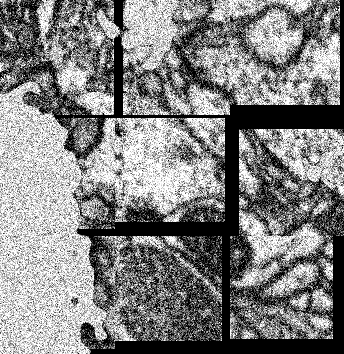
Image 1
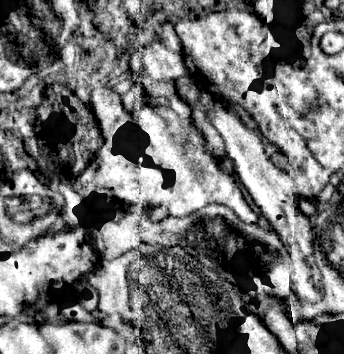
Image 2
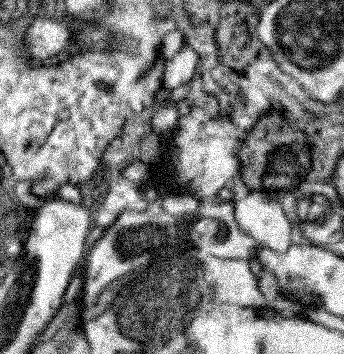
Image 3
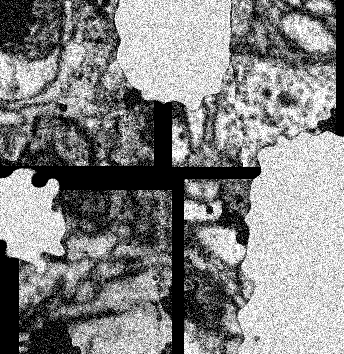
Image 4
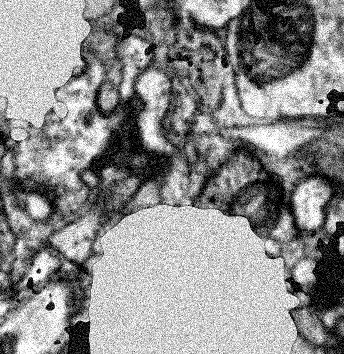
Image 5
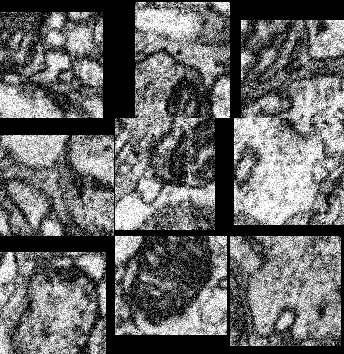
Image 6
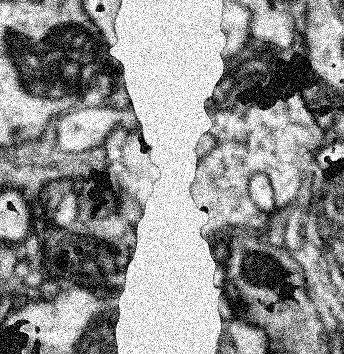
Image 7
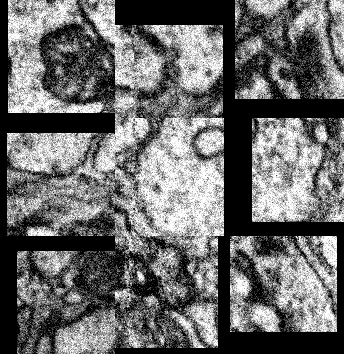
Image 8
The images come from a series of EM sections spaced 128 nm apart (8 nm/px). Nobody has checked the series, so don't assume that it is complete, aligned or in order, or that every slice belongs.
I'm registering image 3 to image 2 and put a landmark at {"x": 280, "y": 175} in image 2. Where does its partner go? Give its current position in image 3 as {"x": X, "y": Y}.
{"x": 58, "y": 211}

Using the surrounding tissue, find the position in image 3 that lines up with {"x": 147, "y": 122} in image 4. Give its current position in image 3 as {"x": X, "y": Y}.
{"x": 181, "y": 136}

